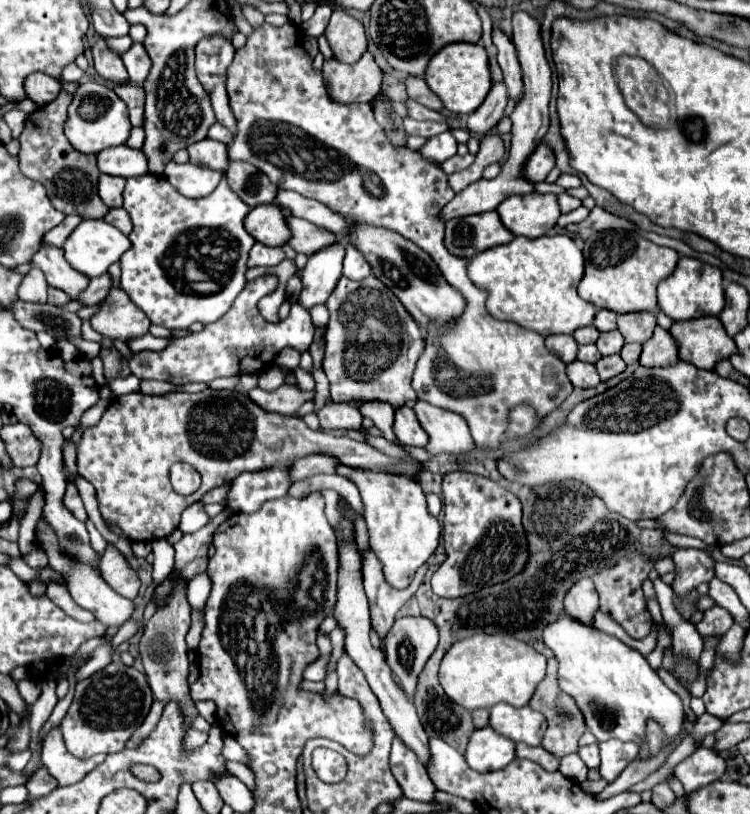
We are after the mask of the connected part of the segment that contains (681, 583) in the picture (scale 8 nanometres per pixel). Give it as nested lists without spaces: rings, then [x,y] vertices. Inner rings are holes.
[[[680,549],[672,555],[676,563],[676,579],[672,589],[676,595],[686,595],[696,585],[710,581],[714,573],[714,559],[698,549]]]

